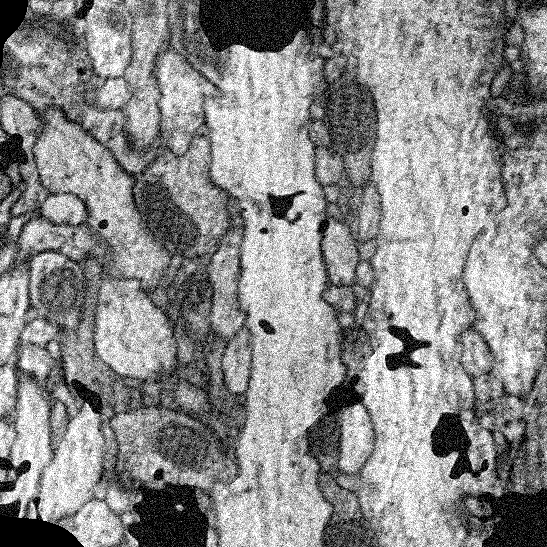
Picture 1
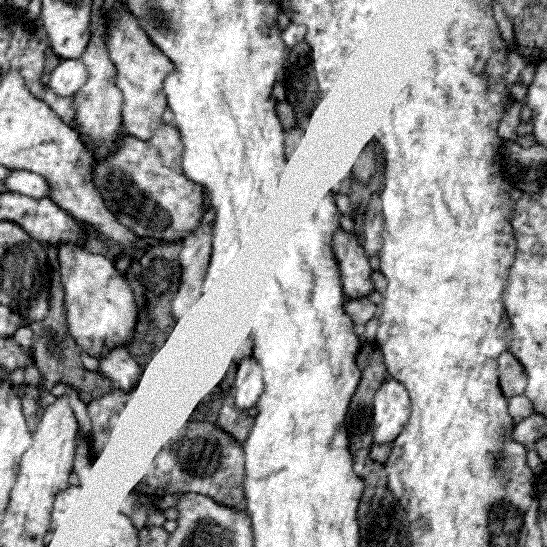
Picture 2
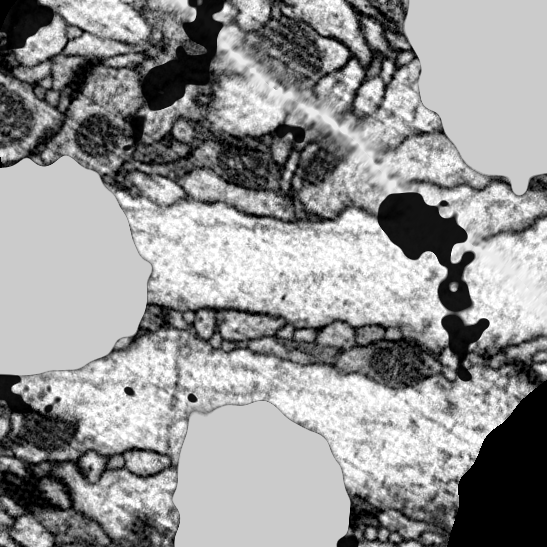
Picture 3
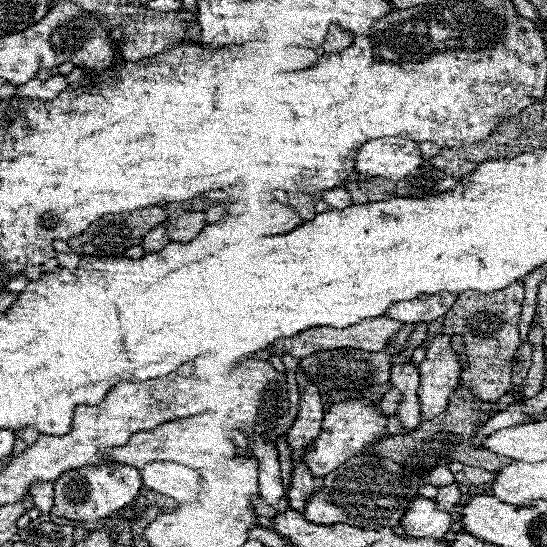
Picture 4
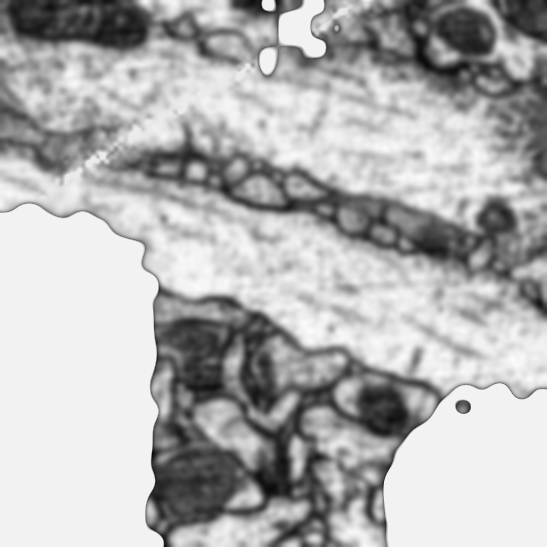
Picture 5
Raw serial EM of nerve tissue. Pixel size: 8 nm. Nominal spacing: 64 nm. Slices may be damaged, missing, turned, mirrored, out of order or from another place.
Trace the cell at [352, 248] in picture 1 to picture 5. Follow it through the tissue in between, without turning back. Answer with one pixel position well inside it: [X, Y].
[257, 189]

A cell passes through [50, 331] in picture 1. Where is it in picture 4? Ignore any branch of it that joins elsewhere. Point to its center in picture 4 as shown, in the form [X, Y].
[423, 520]

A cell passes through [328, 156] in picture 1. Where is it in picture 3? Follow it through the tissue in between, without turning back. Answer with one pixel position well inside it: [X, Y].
[341, 335]

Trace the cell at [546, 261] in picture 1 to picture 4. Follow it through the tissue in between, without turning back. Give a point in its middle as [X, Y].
[170, 2]

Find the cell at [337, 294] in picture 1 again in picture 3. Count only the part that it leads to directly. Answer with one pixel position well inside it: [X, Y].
[205, 323]

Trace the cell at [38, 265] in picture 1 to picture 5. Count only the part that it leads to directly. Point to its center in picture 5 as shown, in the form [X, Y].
[196, 482]

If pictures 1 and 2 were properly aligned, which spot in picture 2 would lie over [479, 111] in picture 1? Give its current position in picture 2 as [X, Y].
[485, 155]

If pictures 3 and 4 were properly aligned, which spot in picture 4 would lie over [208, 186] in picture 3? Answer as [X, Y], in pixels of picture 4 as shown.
[358, 335]

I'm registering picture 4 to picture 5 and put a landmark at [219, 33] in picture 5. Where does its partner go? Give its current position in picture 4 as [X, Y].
[302, 48]

